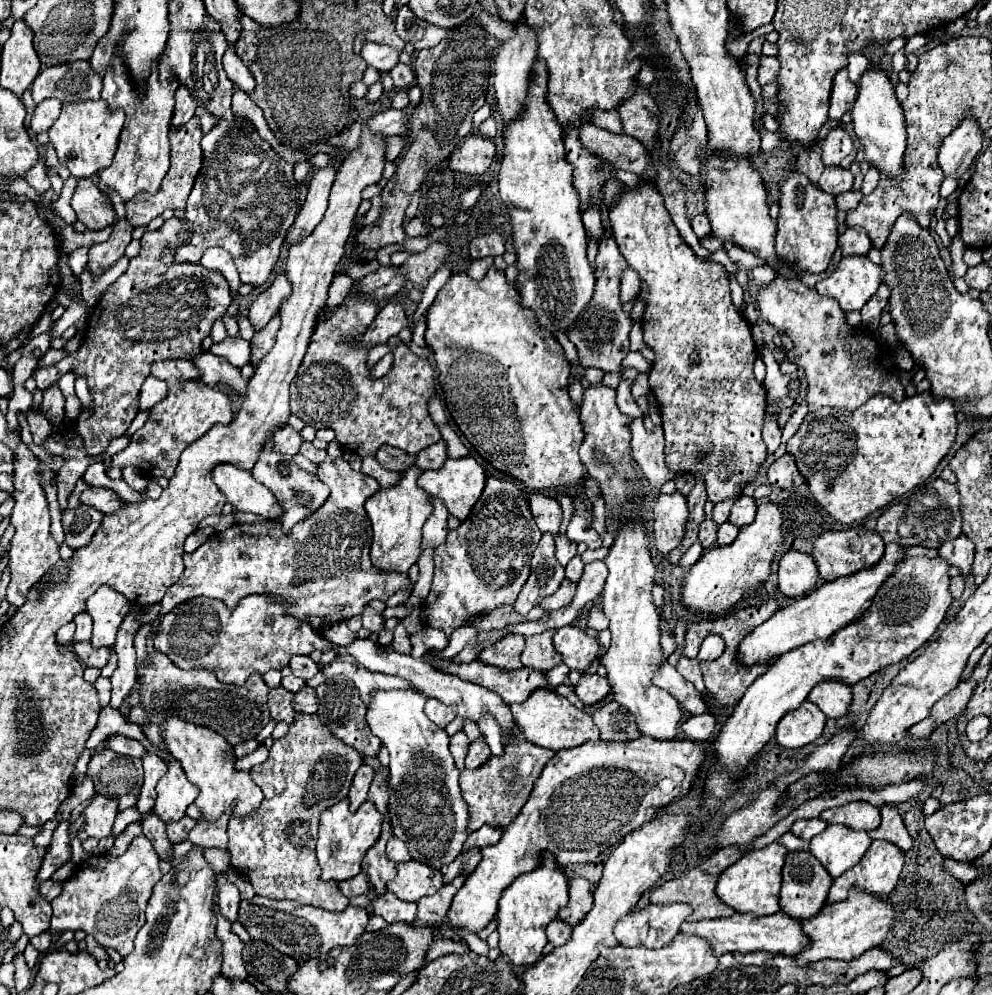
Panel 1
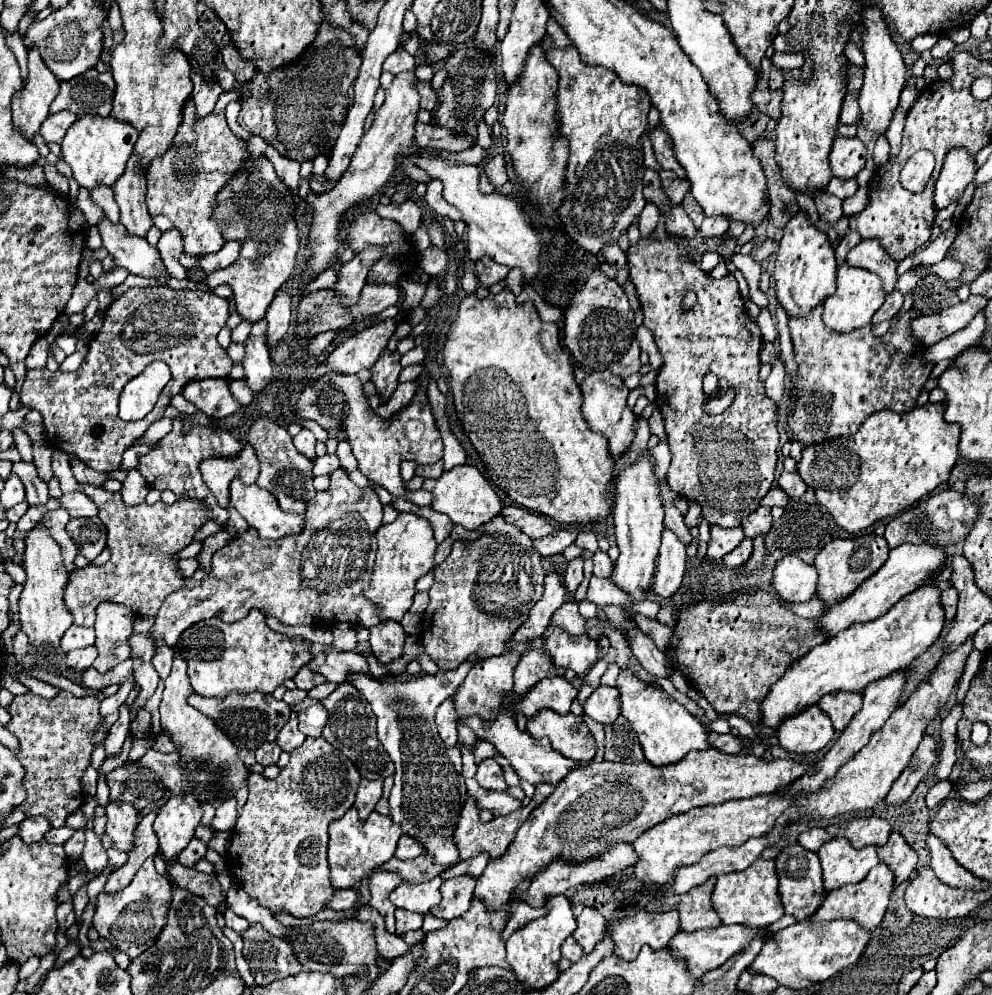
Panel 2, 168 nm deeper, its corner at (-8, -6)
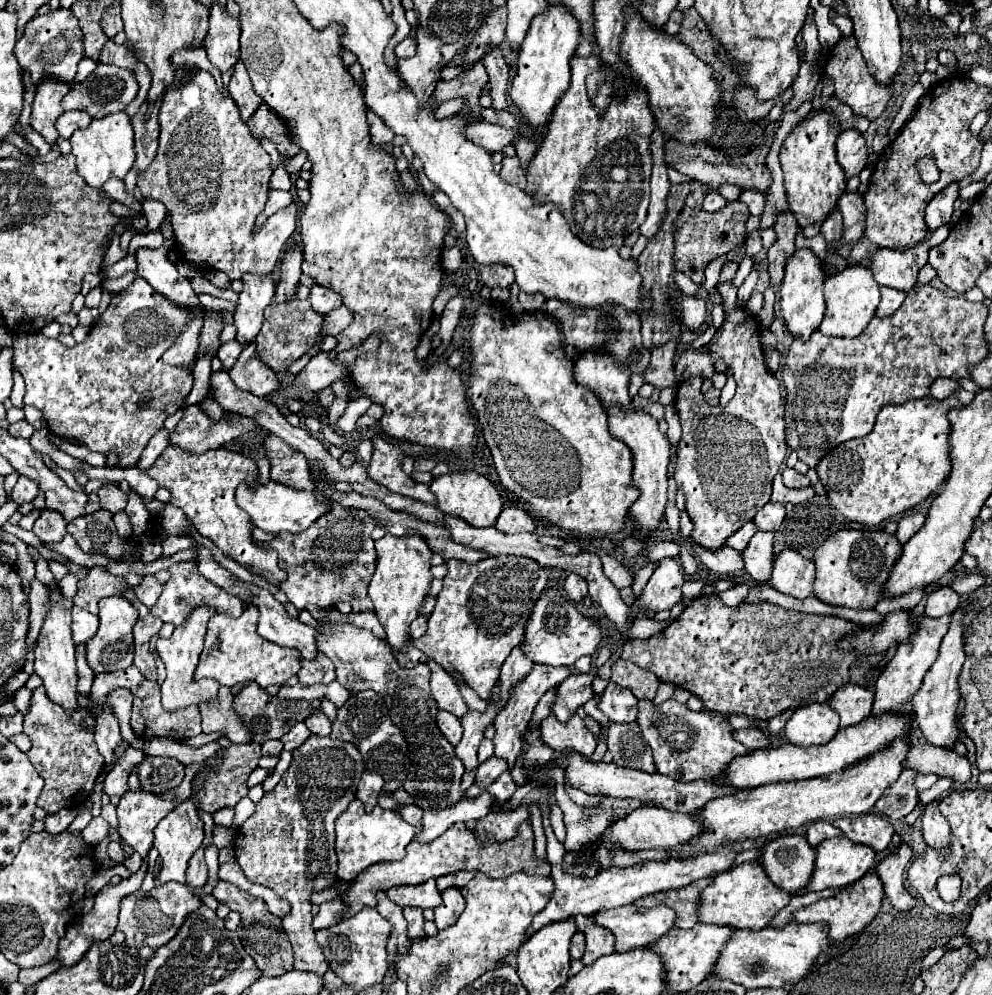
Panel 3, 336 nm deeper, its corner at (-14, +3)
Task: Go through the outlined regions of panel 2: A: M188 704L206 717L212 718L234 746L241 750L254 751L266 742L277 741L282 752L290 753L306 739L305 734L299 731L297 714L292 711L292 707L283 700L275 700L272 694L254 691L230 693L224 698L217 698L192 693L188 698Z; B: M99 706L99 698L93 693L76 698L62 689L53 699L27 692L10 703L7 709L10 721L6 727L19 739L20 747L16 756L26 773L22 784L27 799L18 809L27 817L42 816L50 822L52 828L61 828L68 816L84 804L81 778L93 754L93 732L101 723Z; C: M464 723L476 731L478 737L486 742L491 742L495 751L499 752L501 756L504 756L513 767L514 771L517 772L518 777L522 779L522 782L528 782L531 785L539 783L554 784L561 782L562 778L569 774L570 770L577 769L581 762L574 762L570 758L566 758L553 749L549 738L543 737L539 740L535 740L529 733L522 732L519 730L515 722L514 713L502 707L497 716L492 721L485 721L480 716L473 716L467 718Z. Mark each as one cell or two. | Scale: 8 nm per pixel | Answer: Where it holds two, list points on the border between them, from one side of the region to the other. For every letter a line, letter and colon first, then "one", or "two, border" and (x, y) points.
A: two, border (292, 711), (276, 735), (276, 740)
B: one
C: one

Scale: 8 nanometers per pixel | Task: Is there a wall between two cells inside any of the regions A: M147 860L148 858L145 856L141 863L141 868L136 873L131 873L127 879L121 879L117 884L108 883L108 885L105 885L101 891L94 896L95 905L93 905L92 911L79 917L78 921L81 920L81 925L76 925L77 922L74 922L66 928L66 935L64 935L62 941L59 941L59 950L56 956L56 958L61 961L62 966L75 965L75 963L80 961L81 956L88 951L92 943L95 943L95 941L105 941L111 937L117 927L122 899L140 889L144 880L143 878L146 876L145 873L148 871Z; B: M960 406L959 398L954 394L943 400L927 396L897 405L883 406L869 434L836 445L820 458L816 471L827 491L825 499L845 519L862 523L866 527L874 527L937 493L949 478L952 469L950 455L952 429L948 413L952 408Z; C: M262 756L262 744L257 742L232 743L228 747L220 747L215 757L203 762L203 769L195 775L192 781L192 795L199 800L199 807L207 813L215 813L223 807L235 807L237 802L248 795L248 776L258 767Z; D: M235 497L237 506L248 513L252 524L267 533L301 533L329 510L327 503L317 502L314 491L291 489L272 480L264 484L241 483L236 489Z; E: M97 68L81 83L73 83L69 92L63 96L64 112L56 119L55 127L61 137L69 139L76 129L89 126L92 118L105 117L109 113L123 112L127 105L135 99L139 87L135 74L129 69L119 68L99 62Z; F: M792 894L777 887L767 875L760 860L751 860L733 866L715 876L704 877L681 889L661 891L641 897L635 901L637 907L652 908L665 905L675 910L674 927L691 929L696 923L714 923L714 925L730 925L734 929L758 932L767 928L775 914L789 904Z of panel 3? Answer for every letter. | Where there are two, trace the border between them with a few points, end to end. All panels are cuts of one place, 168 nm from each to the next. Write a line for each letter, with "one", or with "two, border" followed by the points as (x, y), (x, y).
A: one
B: one
C: one
D: one
E: two, border (64, 111), (71, 109), (83, 110), (91, 118)
F: two, border (714, 876), (712, 881), (701, 892), (697, 910), (699, 921)

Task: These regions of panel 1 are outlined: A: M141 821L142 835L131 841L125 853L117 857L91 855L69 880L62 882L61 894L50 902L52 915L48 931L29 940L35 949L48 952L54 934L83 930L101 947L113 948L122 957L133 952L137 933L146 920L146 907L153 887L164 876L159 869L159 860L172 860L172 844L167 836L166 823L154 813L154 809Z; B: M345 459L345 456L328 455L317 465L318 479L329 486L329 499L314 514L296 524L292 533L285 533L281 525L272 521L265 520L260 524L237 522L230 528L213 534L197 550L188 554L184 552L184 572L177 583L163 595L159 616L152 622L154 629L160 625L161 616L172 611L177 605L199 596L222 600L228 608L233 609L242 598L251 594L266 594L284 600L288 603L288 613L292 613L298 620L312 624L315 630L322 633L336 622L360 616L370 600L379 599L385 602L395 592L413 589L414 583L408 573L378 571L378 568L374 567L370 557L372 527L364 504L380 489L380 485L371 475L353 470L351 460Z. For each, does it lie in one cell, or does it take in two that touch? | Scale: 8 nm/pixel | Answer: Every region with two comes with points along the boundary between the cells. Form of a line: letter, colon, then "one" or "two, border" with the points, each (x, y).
A: two, border (142, 835), (149, 840), (159, 859)
B: one

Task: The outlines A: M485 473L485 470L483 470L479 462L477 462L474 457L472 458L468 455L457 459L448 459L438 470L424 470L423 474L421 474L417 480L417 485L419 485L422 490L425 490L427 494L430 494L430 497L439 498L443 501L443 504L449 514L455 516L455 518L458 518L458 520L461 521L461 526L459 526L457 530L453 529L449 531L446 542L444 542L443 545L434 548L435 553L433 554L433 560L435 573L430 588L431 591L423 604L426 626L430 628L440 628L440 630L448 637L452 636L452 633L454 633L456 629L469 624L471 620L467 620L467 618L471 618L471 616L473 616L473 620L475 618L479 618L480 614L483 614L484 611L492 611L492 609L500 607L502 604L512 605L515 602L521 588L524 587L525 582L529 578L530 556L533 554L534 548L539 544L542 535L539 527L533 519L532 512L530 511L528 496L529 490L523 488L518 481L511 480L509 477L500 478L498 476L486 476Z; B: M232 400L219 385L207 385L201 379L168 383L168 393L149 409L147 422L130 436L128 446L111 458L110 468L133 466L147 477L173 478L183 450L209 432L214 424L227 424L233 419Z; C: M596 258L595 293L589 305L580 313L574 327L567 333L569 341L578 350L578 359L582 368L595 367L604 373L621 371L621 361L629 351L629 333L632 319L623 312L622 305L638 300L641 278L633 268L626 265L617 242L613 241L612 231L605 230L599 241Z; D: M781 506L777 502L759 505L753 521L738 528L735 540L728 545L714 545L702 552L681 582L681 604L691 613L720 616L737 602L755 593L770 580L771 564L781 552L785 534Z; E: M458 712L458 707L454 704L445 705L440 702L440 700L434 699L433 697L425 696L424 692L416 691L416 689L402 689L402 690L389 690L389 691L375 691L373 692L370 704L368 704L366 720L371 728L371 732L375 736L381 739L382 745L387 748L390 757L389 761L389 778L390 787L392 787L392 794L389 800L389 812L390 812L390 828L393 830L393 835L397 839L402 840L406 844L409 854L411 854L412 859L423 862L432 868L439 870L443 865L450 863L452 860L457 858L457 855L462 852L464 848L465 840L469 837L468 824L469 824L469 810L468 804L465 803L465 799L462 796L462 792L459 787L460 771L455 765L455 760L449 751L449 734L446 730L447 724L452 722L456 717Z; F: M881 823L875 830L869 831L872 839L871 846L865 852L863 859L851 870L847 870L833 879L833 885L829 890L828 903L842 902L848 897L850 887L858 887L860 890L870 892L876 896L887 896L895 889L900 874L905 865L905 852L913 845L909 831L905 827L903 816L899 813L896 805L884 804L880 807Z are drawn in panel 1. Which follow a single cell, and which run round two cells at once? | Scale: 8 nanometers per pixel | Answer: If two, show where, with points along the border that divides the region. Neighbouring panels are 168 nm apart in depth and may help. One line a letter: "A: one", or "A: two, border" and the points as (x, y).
A: two, border (486, 476), (477, 501), (470, 509), (466, 518), (461, 521)
B: one
C: two, border (627, 266), (622, 271), (619, 281), (619, 301), (622, 304)
D: one
E: two, border (428, 697), (423, 704), (423, 711), (438, 727), (443, 729)
F: two, border (872, 841), (875, 838), (886, 839), (892, 841), (905, 851)

